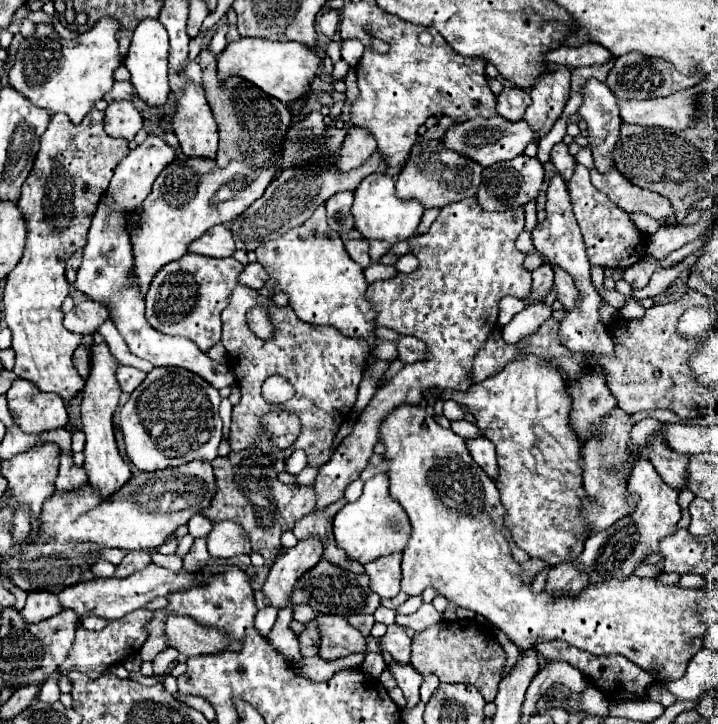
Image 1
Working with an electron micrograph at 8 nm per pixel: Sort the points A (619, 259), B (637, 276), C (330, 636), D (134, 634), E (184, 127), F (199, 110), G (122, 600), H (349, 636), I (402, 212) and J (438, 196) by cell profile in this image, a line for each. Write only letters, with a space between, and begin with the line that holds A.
A
B
C H
D
E F
G
I
J

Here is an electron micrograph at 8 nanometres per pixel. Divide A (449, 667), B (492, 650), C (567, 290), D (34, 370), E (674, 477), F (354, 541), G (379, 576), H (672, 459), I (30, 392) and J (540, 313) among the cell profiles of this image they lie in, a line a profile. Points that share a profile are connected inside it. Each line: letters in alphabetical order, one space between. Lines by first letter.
A B
C
D
E H
F
G
I
J

